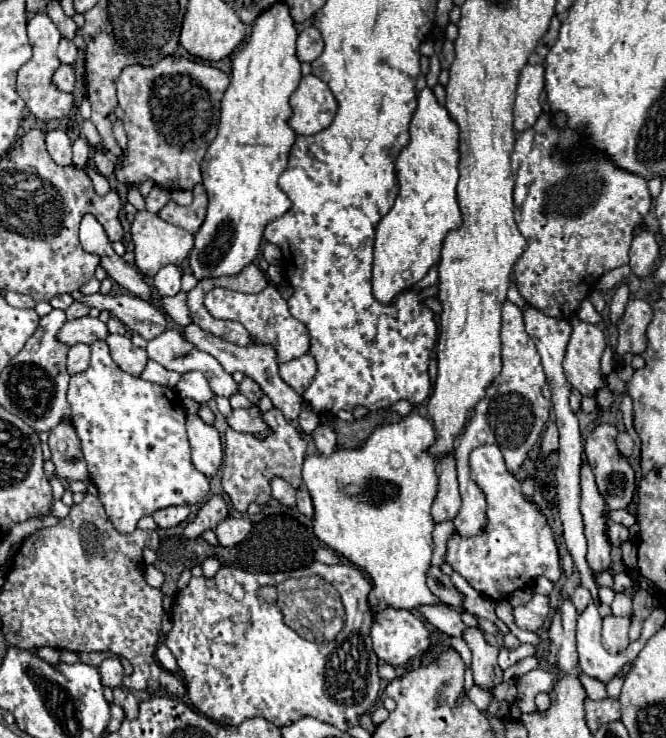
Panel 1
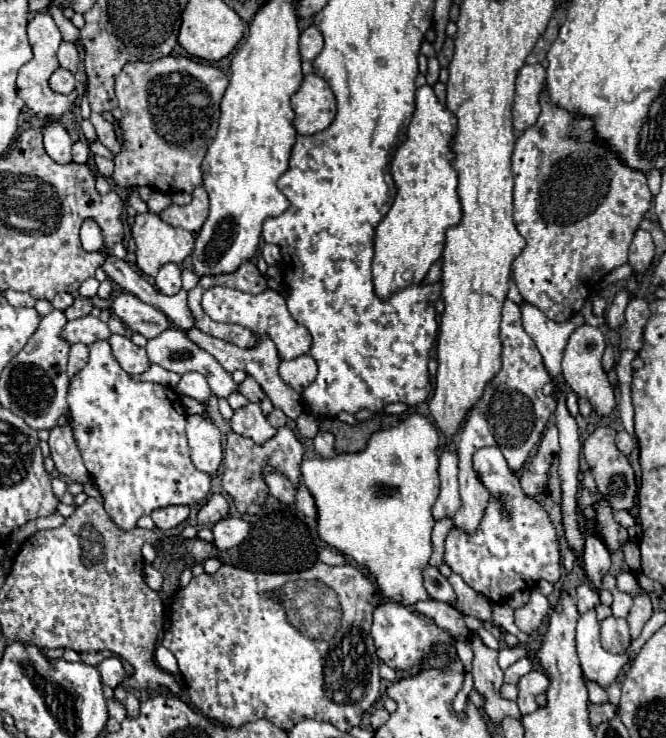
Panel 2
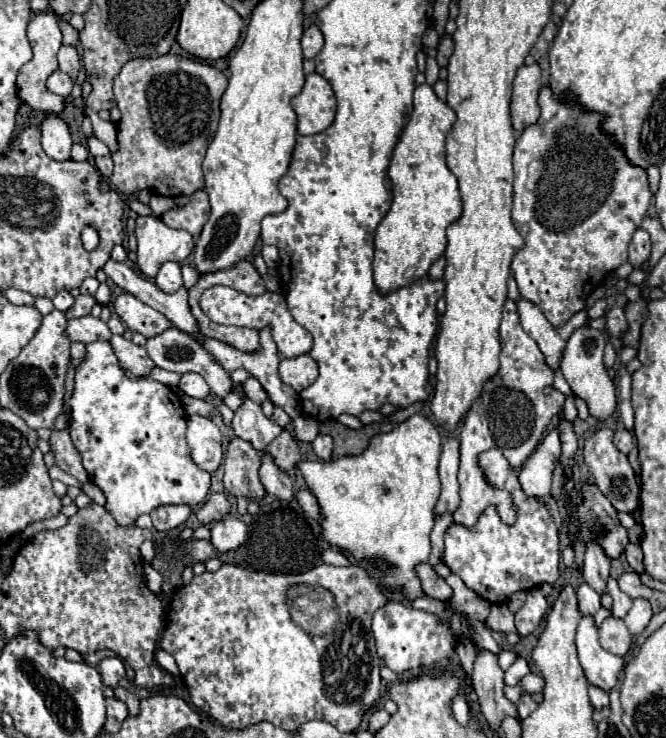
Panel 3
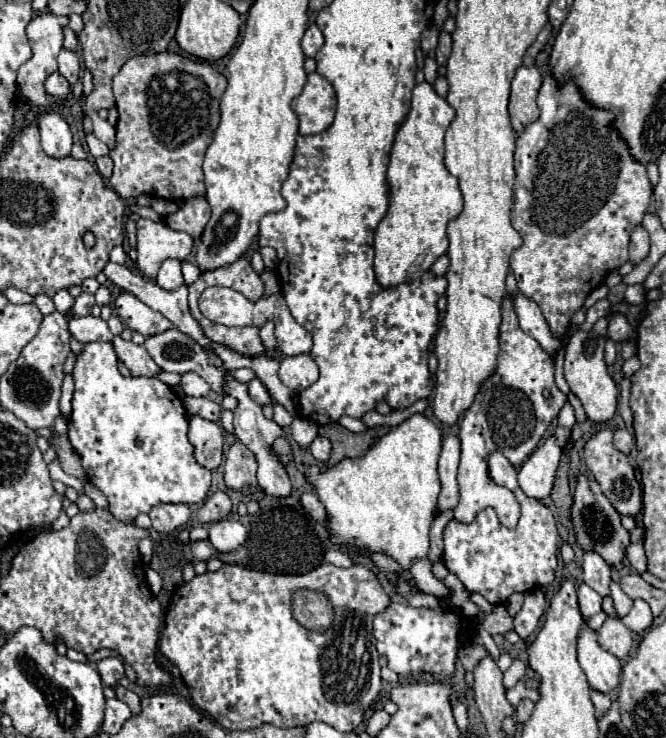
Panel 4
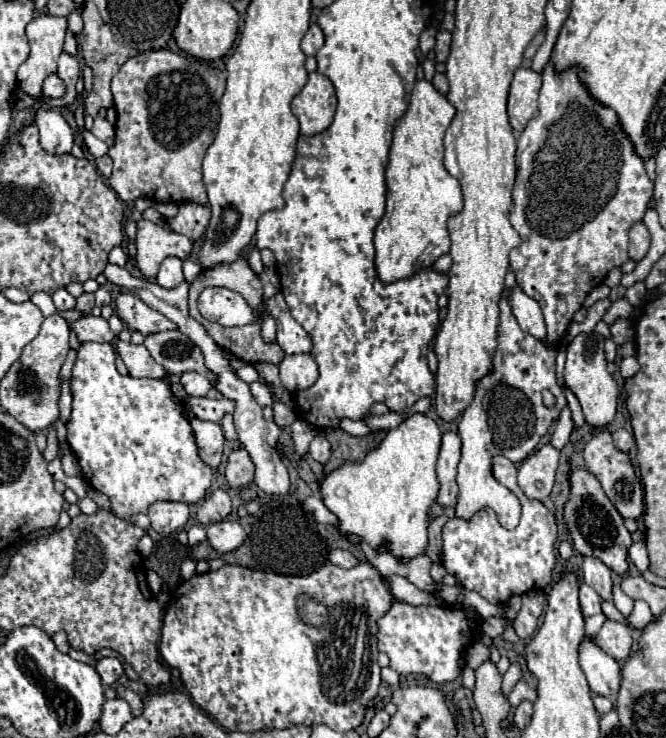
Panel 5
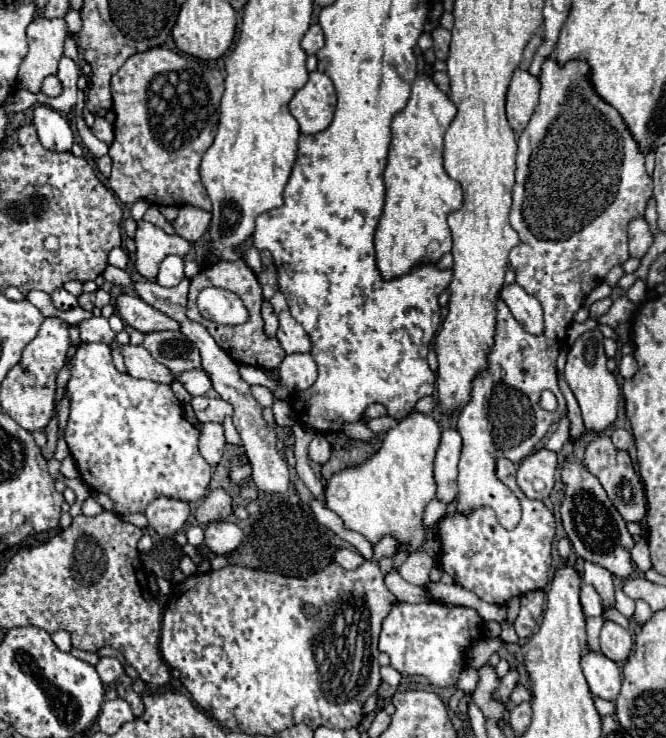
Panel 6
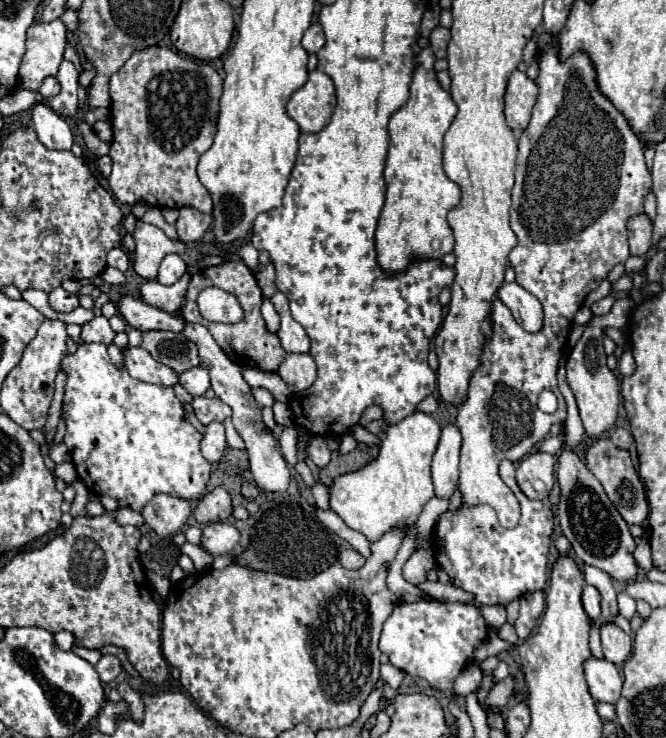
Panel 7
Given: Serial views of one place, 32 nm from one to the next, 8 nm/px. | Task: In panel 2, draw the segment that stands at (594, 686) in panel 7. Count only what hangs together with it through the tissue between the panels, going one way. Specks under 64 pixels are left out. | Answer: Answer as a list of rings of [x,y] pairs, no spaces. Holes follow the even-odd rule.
[[[592,610],[578,620],[576,646],[584,676],[602,688],[612,686],[630,660],[630,654],[610,654],[600,646],[600,624]]]

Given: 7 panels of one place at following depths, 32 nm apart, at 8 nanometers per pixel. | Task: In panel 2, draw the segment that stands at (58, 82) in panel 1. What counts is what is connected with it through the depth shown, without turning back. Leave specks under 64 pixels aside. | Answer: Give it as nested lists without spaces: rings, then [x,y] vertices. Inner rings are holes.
[[[58,68],[52,76],[50,76],[50,88],[54,92],[60,92],[60,94],[70,94],[74,90],[74,76],[64,70],[64,68]]]

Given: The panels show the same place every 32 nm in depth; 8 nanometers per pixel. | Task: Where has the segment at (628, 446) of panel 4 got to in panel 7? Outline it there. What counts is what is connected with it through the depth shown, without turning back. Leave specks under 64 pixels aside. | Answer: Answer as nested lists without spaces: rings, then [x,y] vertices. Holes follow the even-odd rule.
[[[616,428],[612,434],[610,434],[610,440],[618,446],[618,448],[630,448],[634,444],[634,438],[628,430],[624,428]]]

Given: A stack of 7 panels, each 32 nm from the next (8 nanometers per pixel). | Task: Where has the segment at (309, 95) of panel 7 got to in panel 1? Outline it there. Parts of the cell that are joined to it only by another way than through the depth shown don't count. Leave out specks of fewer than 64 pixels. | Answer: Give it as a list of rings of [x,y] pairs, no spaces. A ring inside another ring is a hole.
[[[308,74],[290,96],[290,106],[294,114],[288,124],[294,128],[296,134],[308,136],[332,124],[338,104],[328,84],[314,74]]]

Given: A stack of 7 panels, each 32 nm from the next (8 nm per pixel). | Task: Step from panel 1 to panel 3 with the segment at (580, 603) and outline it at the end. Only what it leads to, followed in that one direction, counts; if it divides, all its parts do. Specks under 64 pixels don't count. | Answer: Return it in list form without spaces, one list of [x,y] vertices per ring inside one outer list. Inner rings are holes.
[[[582,584],[576,590],[576,596],[578,596],[578,610],[582,612],[582,616],[590,616],[600,610],[600,594],[594,592],[588,584]]]

